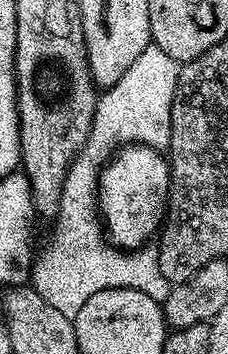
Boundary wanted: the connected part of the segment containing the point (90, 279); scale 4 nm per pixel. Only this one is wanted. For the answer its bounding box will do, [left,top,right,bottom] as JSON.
[30,44,180,320]

